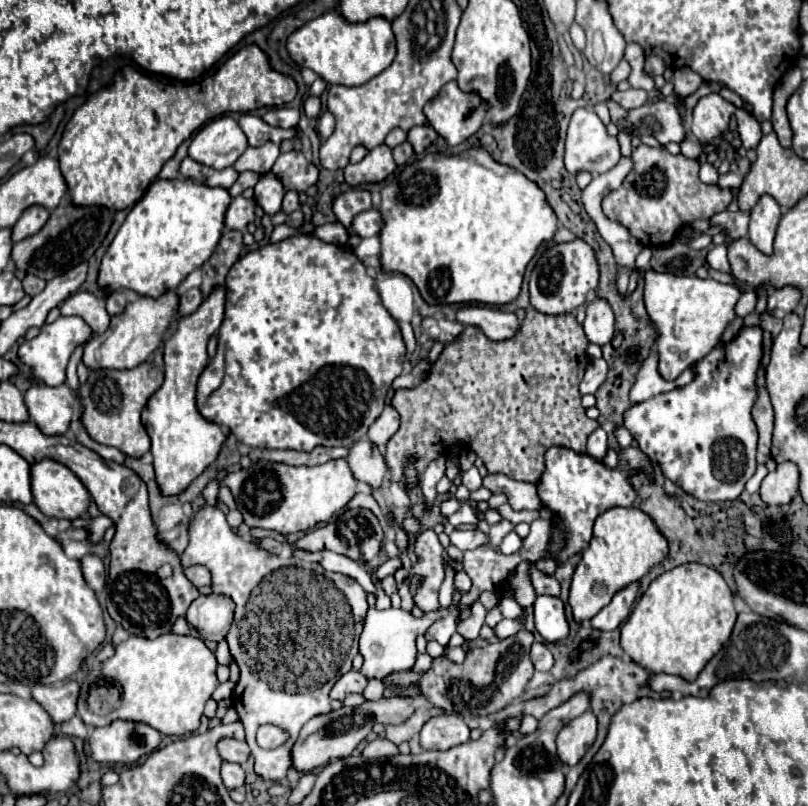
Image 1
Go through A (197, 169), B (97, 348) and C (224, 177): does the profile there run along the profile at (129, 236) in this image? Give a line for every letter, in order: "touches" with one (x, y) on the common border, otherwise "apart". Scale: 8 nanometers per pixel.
A: touches (192, 179)
B: touches (158, 296)
C: touches (215, 186)

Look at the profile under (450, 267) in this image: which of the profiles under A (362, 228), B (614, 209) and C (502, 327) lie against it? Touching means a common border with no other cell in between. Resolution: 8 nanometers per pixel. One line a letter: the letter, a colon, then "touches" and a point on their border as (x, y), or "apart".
A: touches (381, 218)
B: apart
C: touches (484, 304)

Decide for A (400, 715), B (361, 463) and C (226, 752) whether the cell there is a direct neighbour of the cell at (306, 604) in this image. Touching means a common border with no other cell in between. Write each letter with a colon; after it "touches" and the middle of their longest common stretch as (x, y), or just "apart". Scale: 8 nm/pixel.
A: touches (319, 715)
B: apart
C: touches (249, 747)

